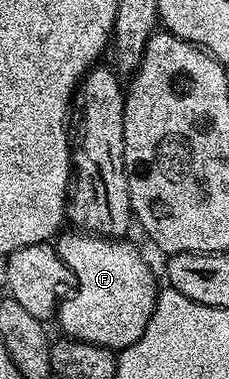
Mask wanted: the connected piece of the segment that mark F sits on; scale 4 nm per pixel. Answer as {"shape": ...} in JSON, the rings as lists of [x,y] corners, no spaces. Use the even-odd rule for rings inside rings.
{"shape":[[[81,231],[69,232],[63,232],[57,238],[56,248],[60,259],[66,264],[69,276],[78,286],[67,301],[65,298],[59,304],[56,322],[58,321],[59,327],[66,332],[63,334],[69,340],[92,343],[111,351],[127,349],[132,343],[136,343],[136,339],[140,339],[140,335],[144,335],[148,319],[152,319],[152,311],[158,302],[160,281],[158,285],[149,263],[142,258],[141,251],[130,242],[130,239],[95,237],[92,233]]]}

